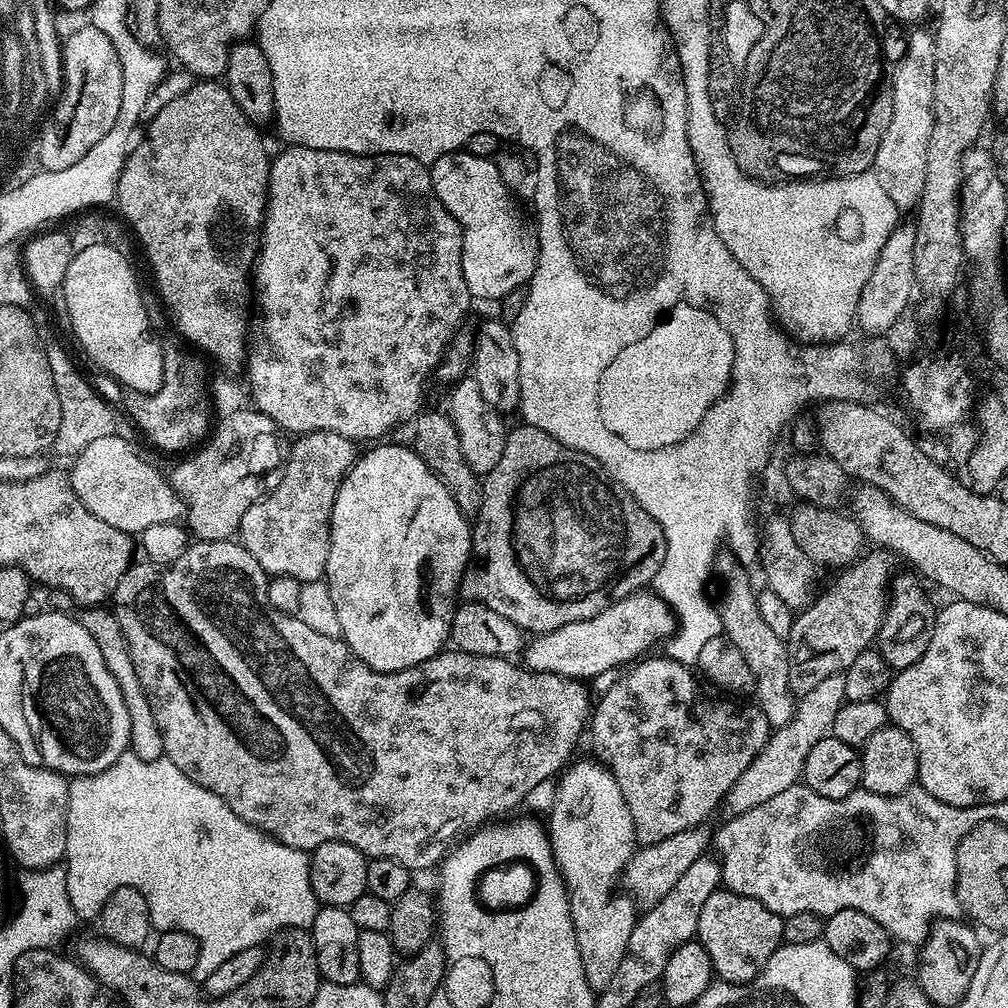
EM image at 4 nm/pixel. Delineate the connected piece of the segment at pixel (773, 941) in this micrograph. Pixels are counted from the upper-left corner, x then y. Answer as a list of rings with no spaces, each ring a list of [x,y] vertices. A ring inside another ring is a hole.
[[[717,890],[702,905],[696,936],[706,954],[710,954],[713,973],[719,979],[729,980],[731,984],[746,984],[759,976],[765,962],[780,947],[784,938],[784,917],[766,910],[766,906],[754,898]]]

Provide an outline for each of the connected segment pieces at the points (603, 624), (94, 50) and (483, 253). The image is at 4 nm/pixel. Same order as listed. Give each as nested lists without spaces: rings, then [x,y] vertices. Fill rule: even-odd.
[[[641,590],[614,602],[594,618],[570,622],[566,626],[558,626],[558,630],[529,639],[522,652],[522,664],[529,672],[549,672],[588,682],[643,657],[651,644],[667,641],[675,632],[677,623],[675,612],[661,596],[652,590]]]
[[[85,26],[76,28],[62,40],[63,55],[63,87],[59,97],[60,105],[52,116],[52,121],[43,125],[42,159],[46,170],[66,170],[66,166],[74,166],[90,146],[95,146],[118,119],[118,110],[122,107],[122,62],[118,62],[118,50],[114,50],[114,42],[102,34],[102,30]]]
[[[467,150],[442,154],[430,166],[432,174],[432,185],[434,194],[454,214],[454,218],[460,224],[462,230],[462,274],[466,278],[469,297],[480,300],[500,300],[503,296],[511,294],[515,288],[523,289],[528,281],[532,279],[538,254],[540,253],[540,242],[538,232],[526,217],[520,213],[517,197],[502,182],[502,174],[498,174],[498,166],[495,159],[486,157],[475,157]]]

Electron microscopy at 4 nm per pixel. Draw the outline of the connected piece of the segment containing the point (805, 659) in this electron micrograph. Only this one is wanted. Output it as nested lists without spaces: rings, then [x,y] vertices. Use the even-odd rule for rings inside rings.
[[[868,550],[839,573],[840,576],[821,595],[820,593],[797,615],[788,640],[790,686],[795,695],[806,694],[830,676],[847,672],[858,654],[869,651],[879,637],[884,621],[886,597],[897,571],[897,557],[887,550]]]

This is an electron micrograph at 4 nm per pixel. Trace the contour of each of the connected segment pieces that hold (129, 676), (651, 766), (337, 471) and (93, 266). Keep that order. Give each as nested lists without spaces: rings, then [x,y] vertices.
[[[88,606],[81,612],[84,613],[79,613],[80,624],[86,626],[86,630],[90,630],[90,638],[94,638],[94,642],[98,642],[102,662],[106,662],[106,670],[110,670],[110,674],[114,674],[114,682],[118,682],[118,690],[122,690],[126,710],[132,719],[130,750],[143,760],[161,759],[164,756],[162,730],[158,730],[158,722],[154,722],[154,710],[150,710],[150,698],[146,698],[146,690],[142,690],[142,682],[138,682],[138,674],[134,670],[134,662],[130,658],[128,643],[122,634],[122,626],[118,622],[115,611],[104,606]]]
[[[661,658],[661,660],[648,659],[641,659],[635,666],[621,671],[619,673],[621,676],[617,675],[613,679],[612,685],[603,689],[601,696],[604,697],[597,704],[595,701],[594,707],[590,712],[590,736],[592,732],[592,748],[596,751],[593,752],[595,759],[608,768],[610,774],[614,774],[614,782],[618,782],[618,790],[622,790],[622,798],[626,798],[626,806],[630,806],[630,818],[634,818],[636,838],[641,845],[662,842],[663,839],[669,838],[670,835],[679,834],[688,828],[701,827],[705,823],[704,819],[716,807],[720,808],[725,803],[728,792],[738,782],[738,778],[742,777],[743,771],[754,762],[755,756],[766,746],[770,735],[770,725],[766,714],[755,703],[735,704],[732,701],[735,699],[732,698],[724,698],[728,700],[715,700],[714,697],[707,696],[704,693],[705,685],[701,683],[697,673],[689,665],[667,658]]]
[[[305,432],[293,440],[296,441],[289,452],[287,449],[276,489],[274,484],[267,495],[255,500],[250,510],[242,514],[238,540],[246,551],[254,554],[269,577],[289,576],[309,584],[324,576],[334,498],[344,475],[356,463],[358,451],[354,441],[333,432]]]
[[[97,242],[86,246],[70,262],[70,270],[66,270],[66,278],[62,289],[64,308],[68,311],[68,320],[72,323],[72,332],[84,352],[104,372],[109,372],[114,379],[129,392],[150,394],[157,392],[164,381],[164,349],[163,343],[156,341],[152,333],[152,320],[148,317],[148,308],[140,297],[140,284],[136,281],[136,272],[132,264],[112,244]]]

